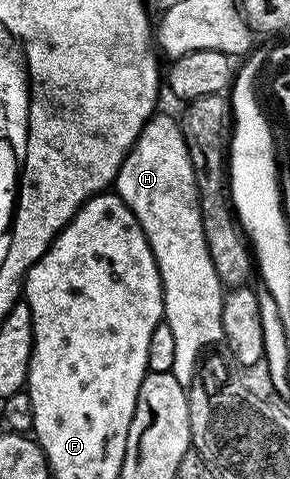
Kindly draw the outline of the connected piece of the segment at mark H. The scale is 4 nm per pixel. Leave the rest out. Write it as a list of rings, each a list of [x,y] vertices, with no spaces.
[[[156,115],[148,121],[121,163],[113,189],[129,207],[129,211],[137,215],[137,223],[141,223],[141,231],[145,231],[145,239],[155,256],[159,278],[163,284],[163,321],[169,327],[169,331],[173,331],[174,358],[170,372],[177,379],[177,383],[185,387],[190,386],[191,380],[195,378],[197,366],[204,356],[203,349],[223,341],[221,311],[225,286],[219,280],[213,267],[213,259],[209,255],[199,210],[199,192],[195,190],[193,163],[189,159],[189,151],[183,138],[182,124],[176,118],[174,121],[171,117]]]

